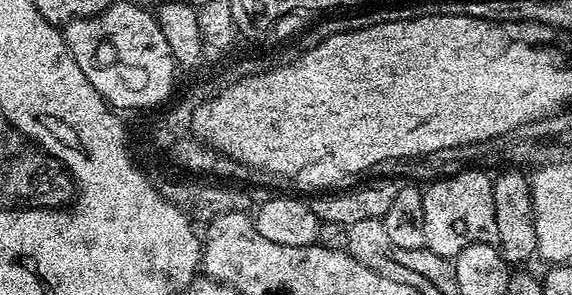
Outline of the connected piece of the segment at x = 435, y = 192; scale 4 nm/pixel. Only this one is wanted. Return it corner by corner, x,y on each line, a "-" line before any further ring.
467,168
460,174
438,179
423,191
424,245
427,249
433,250
440,260
454,260
464,248
470,248
470,244
498,243
498,223
494,220
492,178
478,169

